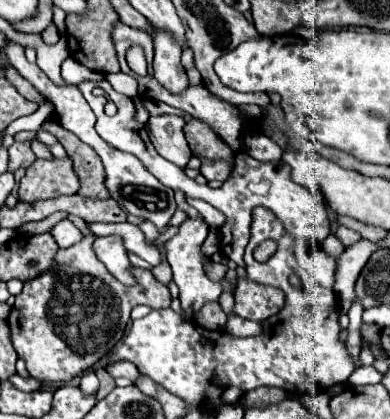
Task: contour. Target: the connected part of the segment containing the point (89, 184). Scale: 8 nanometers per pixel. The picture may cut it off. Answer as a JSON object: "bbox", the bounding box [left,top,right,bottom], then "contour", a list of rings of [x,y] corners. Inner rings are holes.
{"bbox":[42,112,108,200],"contour":[[[56,112],[44,120],[42,128],[58,138],[58,142],[64,146],[70,160],[74,162],[74,172],[80,178],[78,194],[84,198],[106,200],[108,190],[104,186],[104,168],[102,168],[100,158],[96,156],[96,152],[90,146],[86,146],[84,142],[80,142],[80,138],[76,138],[76,134],[64,130],[56,118]]]}

